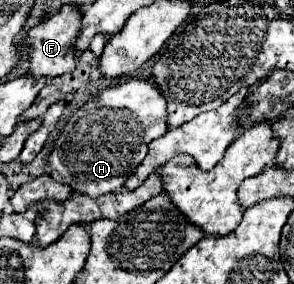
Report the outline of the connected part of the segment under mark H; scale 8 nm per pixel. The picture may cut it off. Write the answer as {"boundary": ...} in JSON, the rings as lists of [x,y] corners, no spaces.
{"boundary":[[[130,79],[108,87],[74,111],[64,125],[48,155],[50,175],[58,183],[68,185],[74,193],[92,199],[112,193],[124,185],[148,155],[150,141],[162,137],[166,131],[166,99],[150,79]]]}

